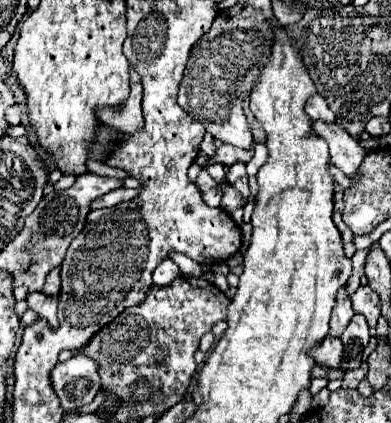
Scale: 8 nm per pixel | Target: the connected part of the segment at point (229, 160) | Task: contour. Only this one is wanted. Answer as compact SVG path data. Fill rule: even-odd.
M221 144L215 152L215 160L217 162L223 162L225 166L233 166L237 162L249 162L253 156L253 150L241 150L241 148L235 148L231 144Z

